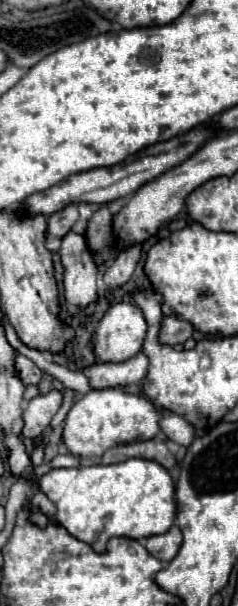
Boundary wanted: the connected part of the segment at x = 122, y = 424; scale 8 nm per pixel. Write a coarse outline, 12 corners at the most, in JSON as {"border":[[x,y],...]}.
{"border":[[125,388],[71,406],[63,444],[81,458],[159,432],[157,408]]}

